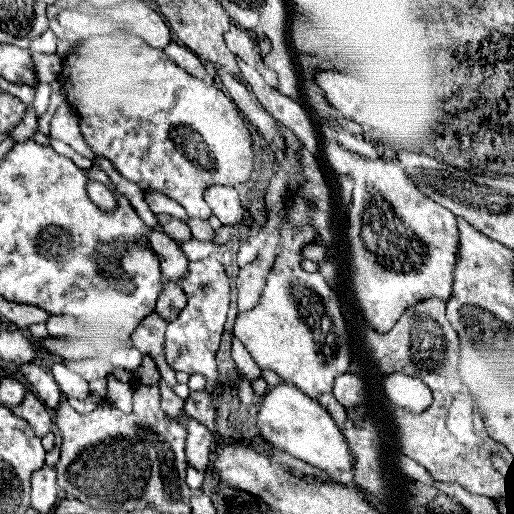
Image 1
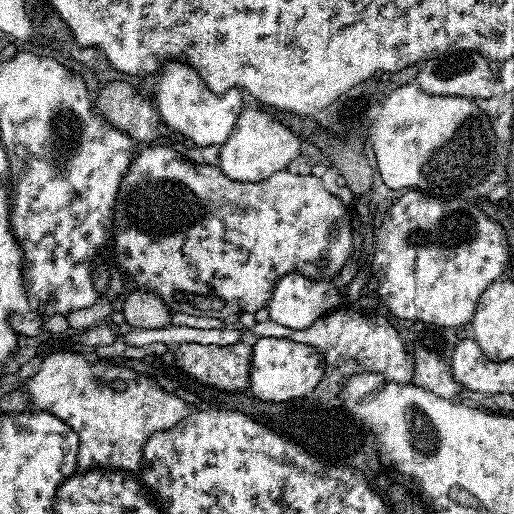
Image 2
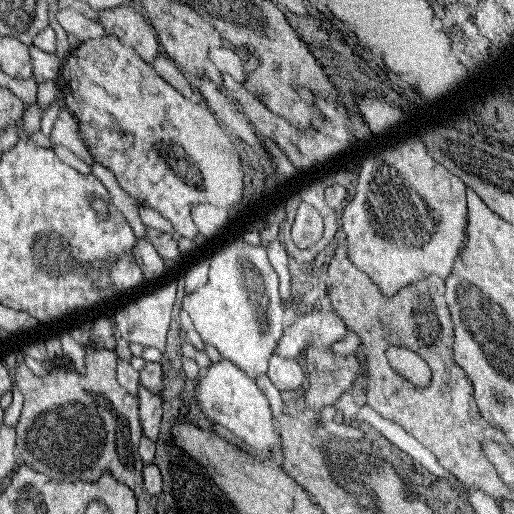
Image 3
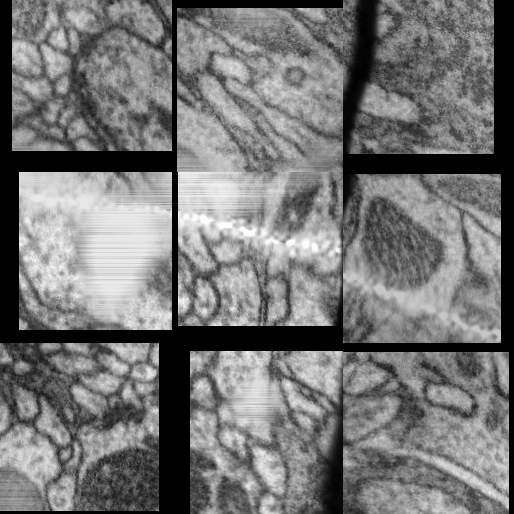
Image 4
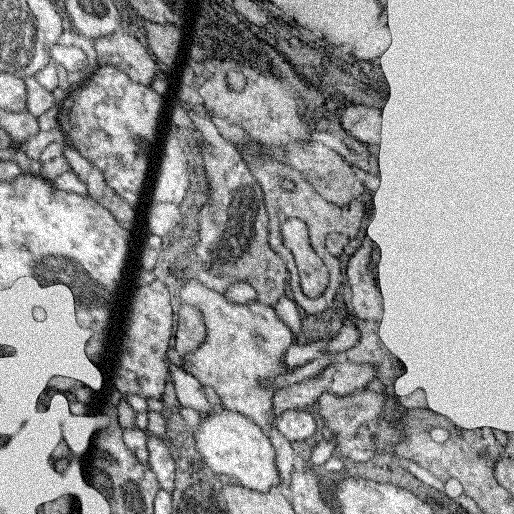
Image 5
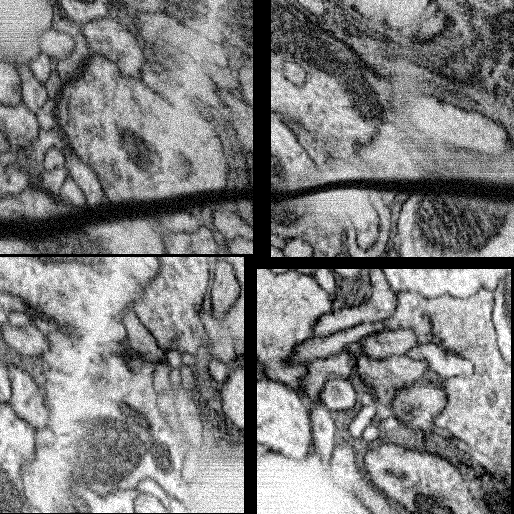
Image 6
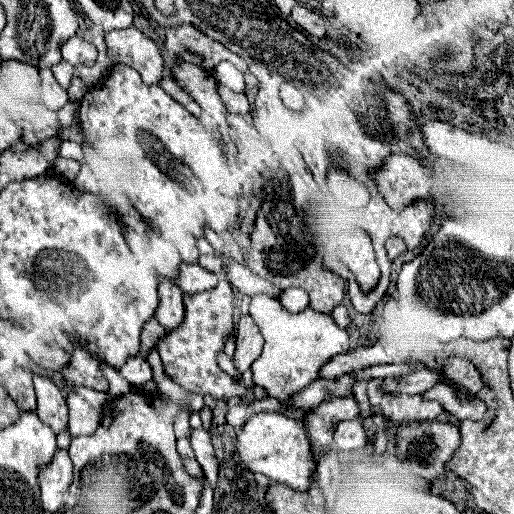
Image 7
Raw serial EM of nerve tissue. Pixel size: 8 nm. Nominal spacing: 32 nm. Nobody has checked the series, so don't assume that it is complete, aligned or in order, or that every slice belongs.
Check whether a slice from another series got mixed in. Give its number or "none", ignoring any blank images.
2

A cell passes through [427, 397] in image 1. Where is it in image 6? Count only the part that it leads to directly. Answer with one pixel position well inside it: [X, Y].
[447, 366]

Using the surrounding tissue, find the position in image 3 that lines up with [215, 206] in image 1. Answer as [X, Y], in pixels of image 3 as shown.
[205, 228]

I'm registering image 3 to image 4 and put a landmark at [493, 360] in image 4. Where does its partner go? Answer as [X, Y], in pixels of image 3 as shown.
[452, 329]

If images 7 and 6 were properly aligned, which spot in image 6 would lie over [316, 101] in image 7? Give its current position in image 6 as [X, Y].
[317, 74]

